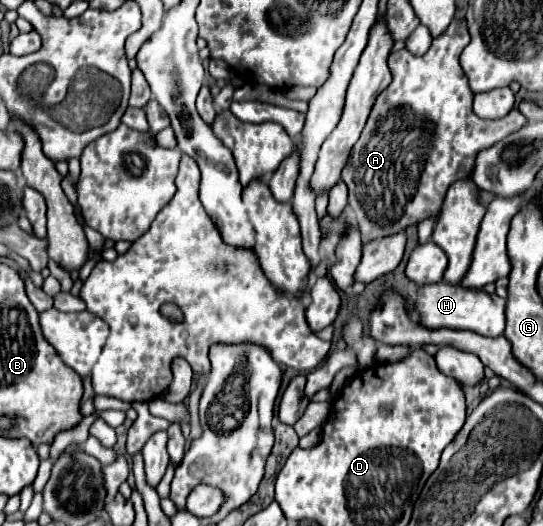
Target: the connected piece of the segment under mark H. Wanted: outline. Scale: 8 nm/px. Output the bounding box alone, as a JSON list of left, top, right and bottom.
[416,283,506,337]

